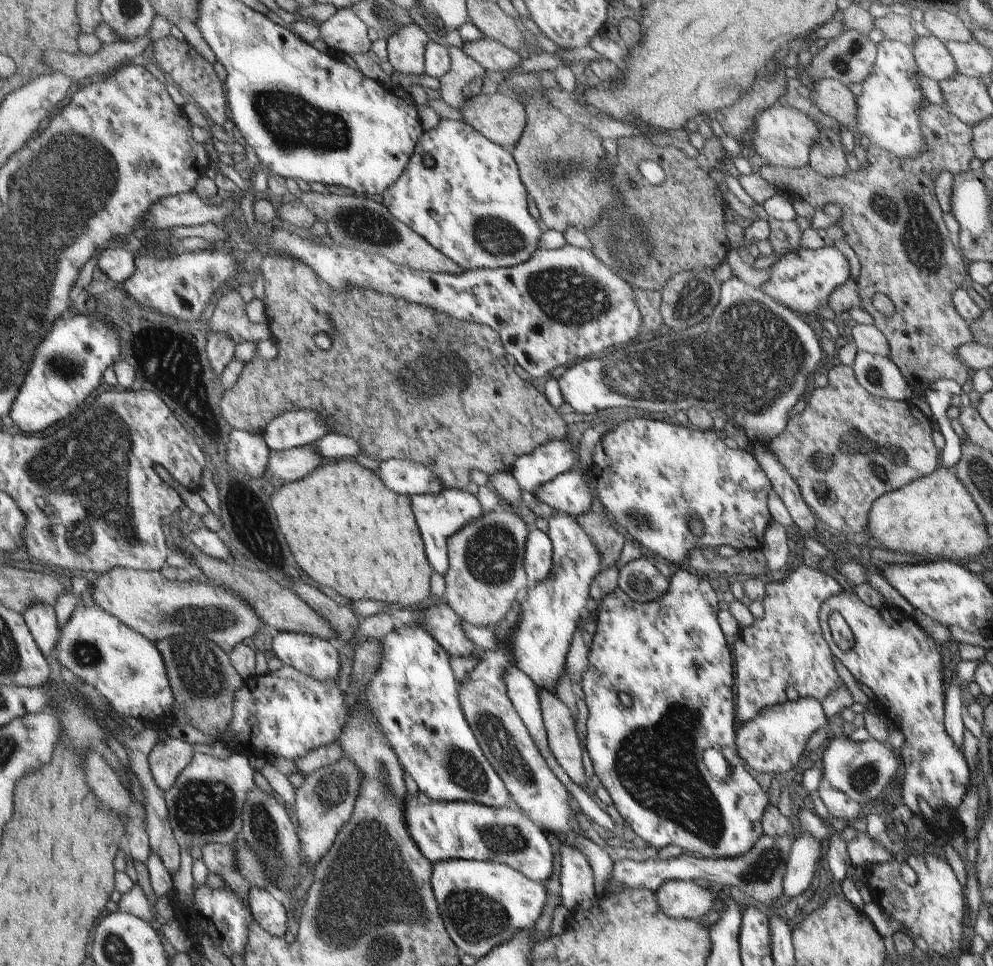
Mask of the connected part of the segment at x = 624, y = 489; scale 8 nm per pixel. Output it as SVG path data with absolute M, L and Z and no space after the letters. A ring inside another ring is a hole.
M633 419L633 420L626 420L621 422L615 430L608 432L605 435L604 442L600 441L596 448L596 454L594 456L594 461L592 463L592 468L588 469L588 472L591 474L592 478L596 481L593 482L593 488L596 489L596 500L597 500L597 508L604 510L609 517L615 522L615 524L620 528L622 533L630 534L630 537L633 537L639 544L651 550L655 557L660 559L664 558L669 562L680 564L682 566L686 566L686 561L688 560L688 552L692 550L692 548L719 548L721 545L727 545L736 550L736 552L740 552L740 550L758 550L763 548L764 544L764 532L766 532L766 528L768 528L768 522L770 522L770 512L768 512L768 508L766 508L766 496L768 496L768 492L770 492L770 481L768 480L768 476L766 476L766 471L763 468L758 466L758 462L754 460L754 456L752 454L748 454L746 450L740 450L738 448L732 449L726 446L725 442L722 442L720 438L718 438L718 432L714 434L712 429L710 430L694 430L694 428L689 428L686 426L681 425L679 422L674 422L672 424L668 424L668 422L662 422L659 420L648 420L648 419Z

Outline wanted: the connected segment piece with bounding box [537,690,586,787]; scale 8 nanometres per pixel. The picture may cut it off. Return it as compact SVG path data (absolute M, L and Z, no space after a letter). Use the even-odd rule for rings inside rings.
M537 690L541 715L547 732L547 739L550 750L562 767L564 772L579 786L586 786L586 770L582 763L582 746L576 732L576 718L572 716L570 708L566 706L558 697L555 697L552 692L546 694L544 690Z

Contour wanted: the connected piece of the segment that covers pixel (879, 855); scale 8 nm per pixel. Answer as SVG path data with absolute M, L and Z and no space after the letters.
M868 833L856 835L853 840L846 842L846 848L854 867L868 868L872 863L888 862L894 856L892 850L870 838Z

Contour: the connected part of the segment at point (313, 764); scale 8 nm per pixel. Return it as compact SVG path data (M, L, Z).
M336 740L332 744L326 744L308 752L304 758L294 760L298 764L298 772L294 776L288 776L293 789L298 789L306 779L306 775L317 771L330 764L336 764L345 758L344 746L342 740Z

